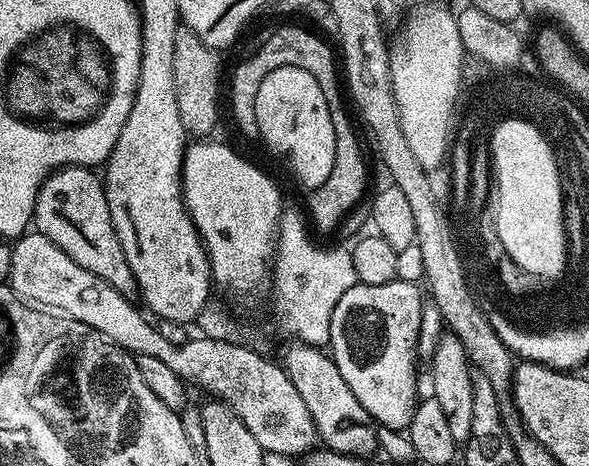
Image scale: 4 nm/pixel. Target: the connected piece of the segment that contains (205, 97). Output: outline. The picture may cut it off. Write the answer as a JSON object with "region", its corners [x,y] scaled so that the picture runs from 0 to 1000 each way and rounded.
{"region":[[[302,54],[297,69],[297,206],[304,223],[304,258],[311,258],[311,275],[321,292],[355,292],[368,270],[368,200],[375,193],[375,122],[370,109],[360,107],[321,58]]]}

